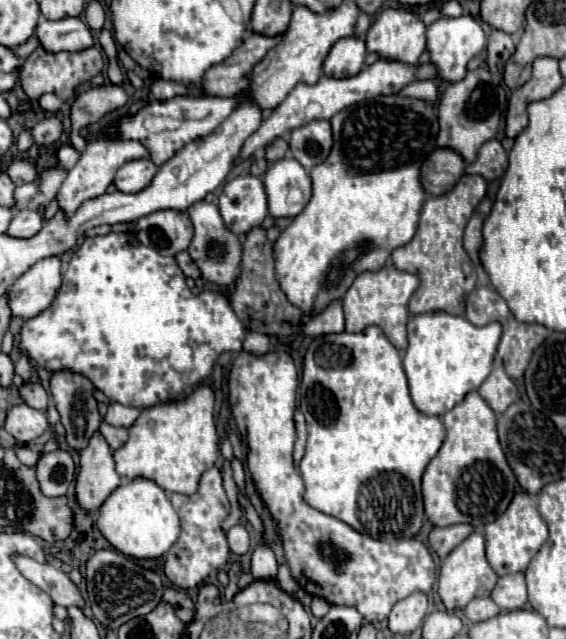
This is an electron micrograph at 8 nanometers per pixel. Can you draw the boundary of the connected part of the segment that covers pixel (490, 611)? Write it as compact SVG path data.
M473 598L465 608L465 616L471 622L481 622L481 620L493 618L497 614L501 614L501 608L491 598Z

